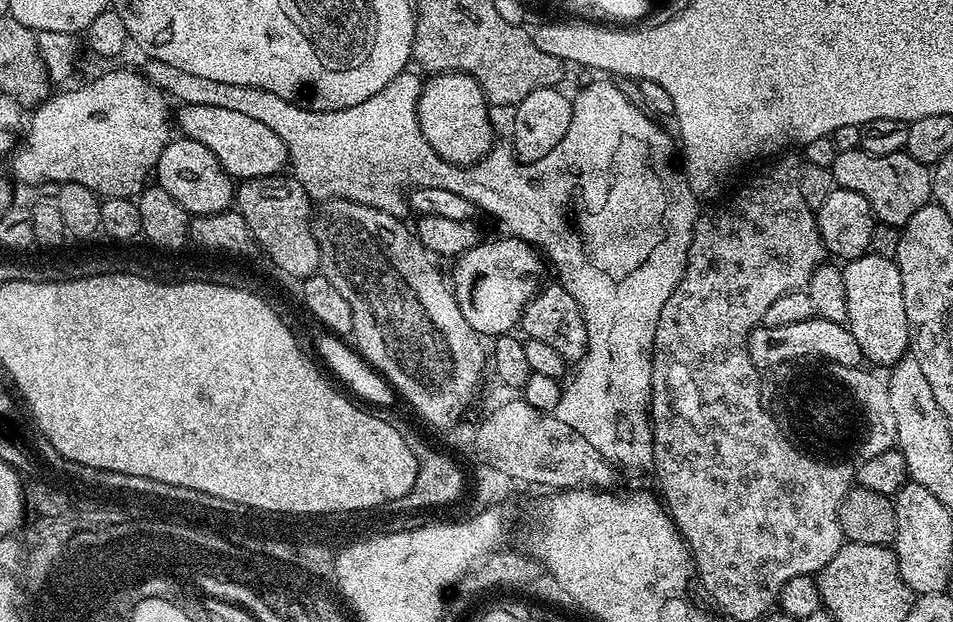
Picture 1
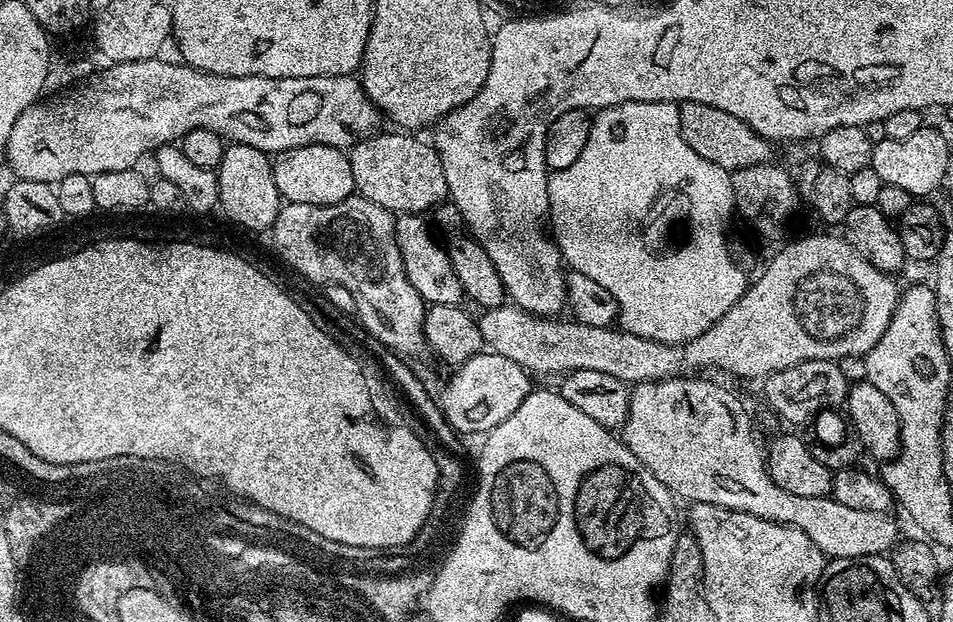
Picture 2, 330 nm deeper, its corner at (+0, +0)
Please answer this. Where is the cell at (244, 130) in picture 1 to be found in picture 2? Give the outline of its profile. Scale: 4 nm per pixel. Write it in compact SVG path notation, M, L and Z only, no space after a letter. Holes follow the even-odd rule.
M302 146L275 157L272 173L281 201L289 204L333 204L356 192L354 170L350 170L348 152L334 146Z

